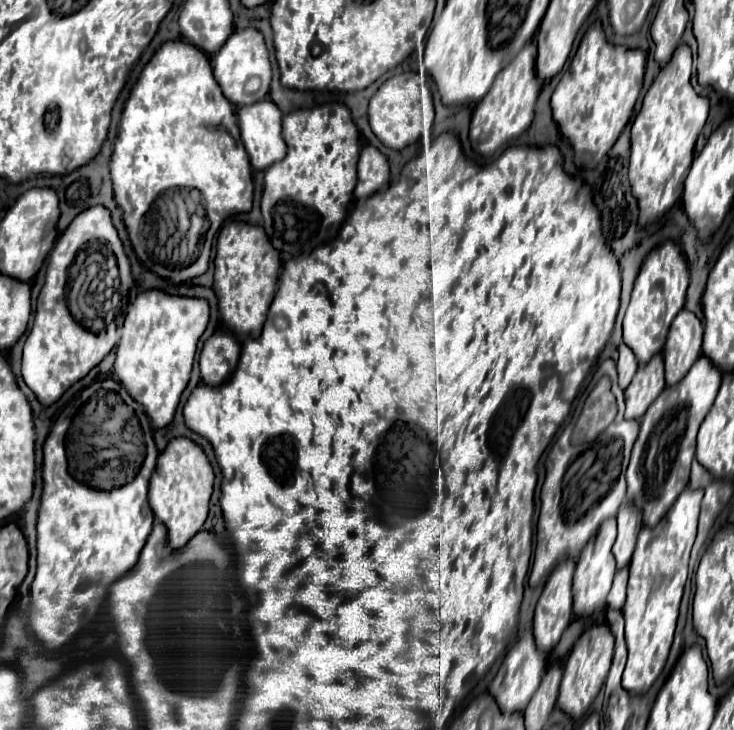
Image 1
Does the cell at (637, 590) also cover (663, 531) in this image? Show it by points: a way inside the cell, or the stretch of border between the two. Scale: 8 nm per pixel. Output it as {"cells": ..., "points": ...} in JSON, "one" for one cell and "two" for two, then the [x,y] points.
{"cells":"one","points":[[639,593],[650,579],[653,570]]}

